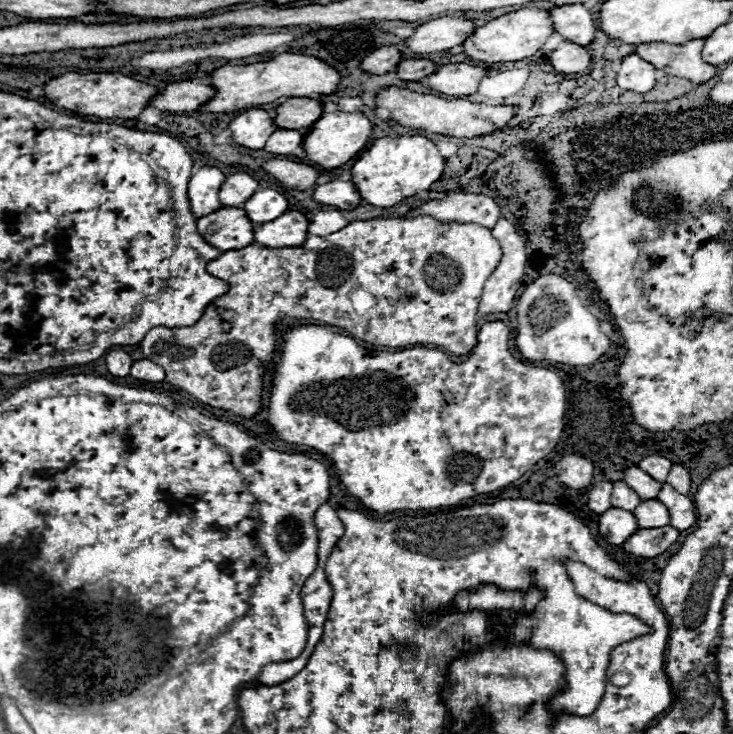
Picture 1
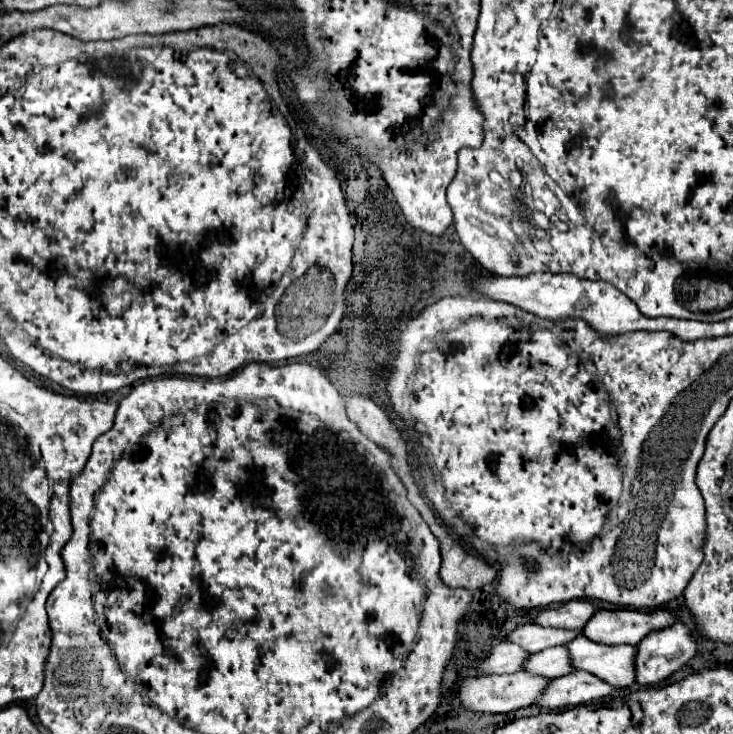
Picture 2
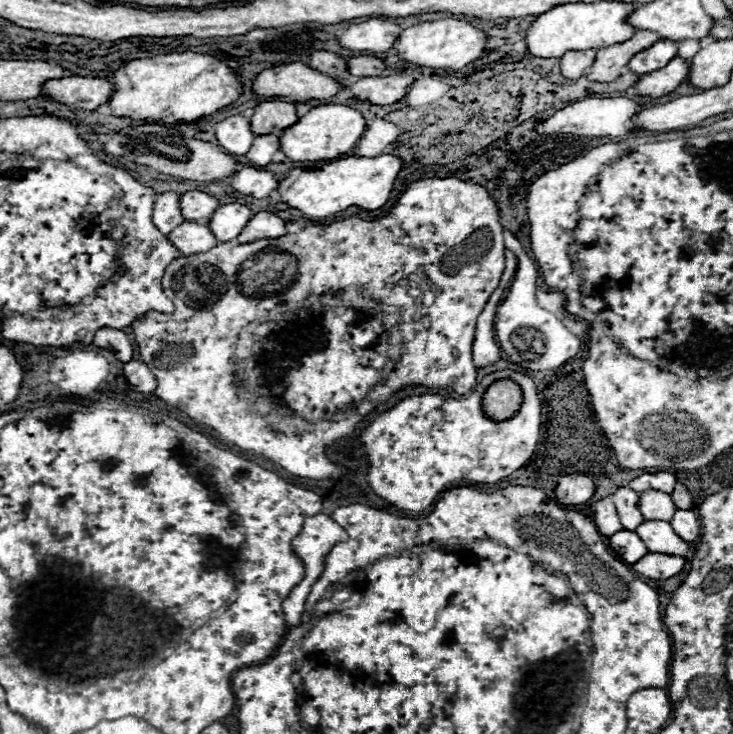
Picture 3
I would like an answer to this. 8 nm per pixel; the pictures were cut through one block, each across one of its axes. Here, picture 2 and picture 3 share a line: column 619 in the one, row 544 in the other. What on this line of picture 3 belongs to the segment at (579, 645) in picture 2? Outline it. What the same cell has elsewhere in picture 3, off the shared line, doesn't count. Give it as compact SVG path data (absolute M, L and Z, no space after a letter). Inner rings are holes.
M644 520L636 532L646 542L648 552L670 554L670 556L672 554L674 556L686 556L688 554L688 542L678 538L678 534L672 530L670 522Z

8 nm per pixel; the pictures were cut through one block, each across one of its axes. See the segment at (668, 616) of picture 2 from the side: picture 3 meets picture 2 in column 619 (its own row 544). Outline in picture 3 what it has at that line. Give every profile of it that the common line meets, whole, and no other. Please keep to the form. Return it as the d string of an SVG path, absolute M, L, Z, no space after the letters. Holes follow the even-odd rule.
M620 530L618 534L610 536L610 548L628 564L636 564L638 558L644 558L648 554L642 538L630 530Z

